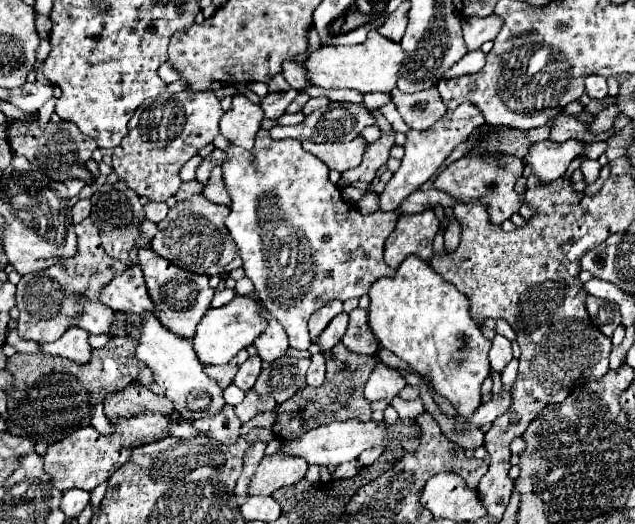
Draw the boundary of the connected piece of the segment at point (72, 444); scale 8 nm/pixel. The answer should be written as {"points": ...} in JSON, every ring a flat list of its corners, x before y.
{"points":[[141,413,131,419,119,419,115,421,115,433,113,435,101,435,93,427,83,427,71,435,67,435,63,441,49,445,45,455,45,471,51,477,51,483,59,491,67,489,83,489,93,491,101,481,109,479,131,455,131,443,143,441,149,435,157,435,165,431,171,425,173,417,153,415,153,413]]}

